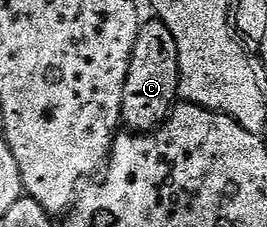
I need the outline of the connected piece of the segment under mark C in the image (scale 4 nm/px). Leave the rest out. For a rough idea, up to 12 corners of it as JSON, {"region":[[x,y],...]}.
{"region":[[160,20],[135,36],[121,120],[157,129],[179,102],[175,36]]}

